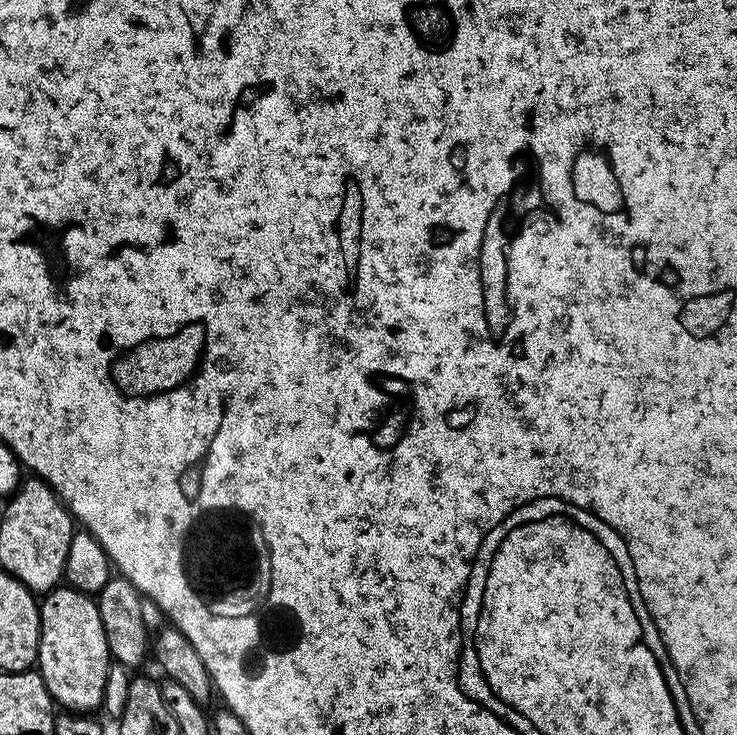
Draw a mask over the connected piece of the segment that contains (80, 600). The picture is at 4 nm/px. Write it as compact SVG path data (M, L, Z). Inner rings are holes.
M57 586L47 593L39 601L40 605L40 645L38 646L38 654L36 655L36 664L38 665L38 671L42 682L46 686L46 690L52 695L53 701L57 705L60 704L61 709L67 710L72 714L92 714L95 708L99 709L104 702L104 695L106 694L106 678L108 677L108 670L113 663L112 655L108 652L108 643L106 642L106 630L102 630L102 618L98 614L98 606L96 600L93 599L89 593L80 592L78 589L71 586Z

